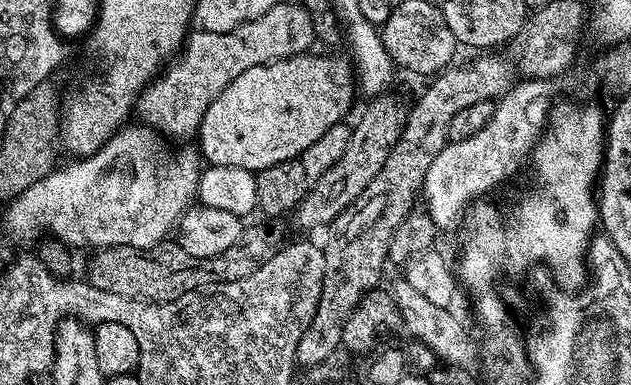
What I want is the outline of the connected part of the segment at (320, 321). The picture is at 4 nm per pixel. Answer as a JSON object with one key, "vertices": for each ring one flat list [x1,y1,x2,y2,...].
{"vertices":[[478,54,471,64,459,63,457,66,451,66,445,72,438,73,429,81,430,84,423,92,422,97,409,107,406,116,406,125,402,127,400,138,395,142,392,154,388,154,388,162,380,166,380,174,368,182,368,190,356,198,354,204,349,204,339,216,332,221,325,229,326,244,321,245,324,254,324,286,320,290,320,302,316,306,316,314,304,330,300,338,298,347,297,363,302,366,311,366,325,364,331,359,334,351,339,351,342,335,344,334,344,322,358,308,358,303,369,296,371,292,379,287,378,279,382,276,382,267,388,264,390,254,390,243,392,234,415,211,414,203,419,203,422,183,428,174,428,166,436,159,436,154,444,150,450,134,450,123,460,110,465,110,467,106,473,106,475,102,484,102,485,100,497,101,506,92,509,92,516,83,516,64,509,55,498,56,502,54]]}

